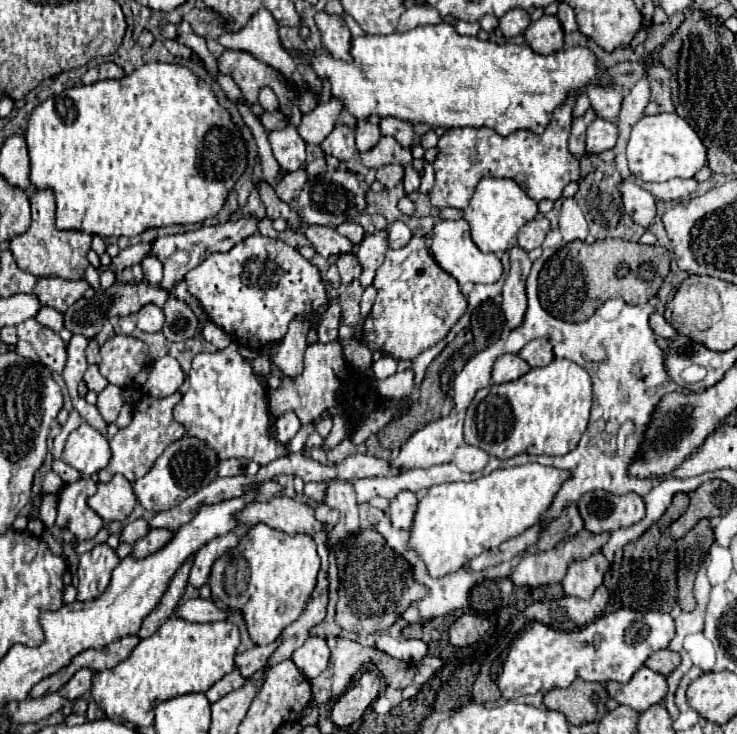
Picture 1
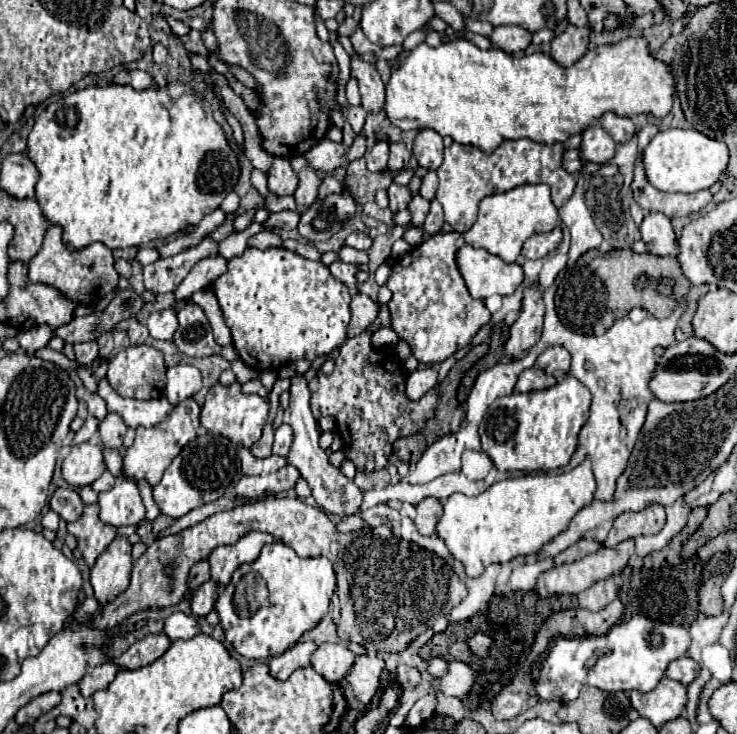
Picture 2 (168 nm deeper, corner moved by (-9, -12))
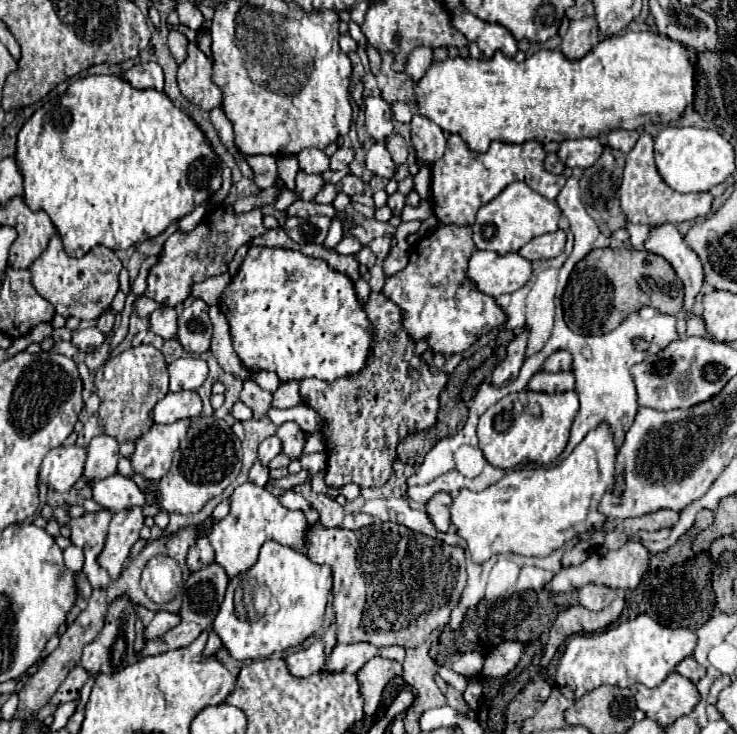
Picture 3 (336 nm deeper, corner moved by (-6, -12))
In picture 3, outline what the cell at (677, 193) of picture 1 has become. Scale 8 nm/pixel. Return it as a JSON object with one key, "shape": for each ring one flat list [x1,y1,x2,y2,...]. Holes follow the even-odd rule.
{"shape":[[642,132,636,146,626,156,624,166,624,180,620,186,620,204,630,222,636,224,664,224,664,222,684,222,684,220,696,220,700,216,706,216,712,206,712,194,710,192,696,192,696,194,680,194,674,192,664,184,660,178,656,164,654,164,654,138,648,132]]}

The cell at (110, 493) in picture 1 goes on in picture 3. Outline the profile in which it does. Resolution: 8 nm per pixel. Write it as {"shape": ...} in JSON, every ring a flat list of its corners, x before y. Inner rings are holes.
{"shape":[[114,474,114,476,108,476,100,482,96,482,92,486,92,498,96,504,110,510,112,514,116,514,120,510,132,510,134,506,140,506,146,516,154,516,160,510,160,508,148,506,146,498,138,490,138,486,122,474]]}

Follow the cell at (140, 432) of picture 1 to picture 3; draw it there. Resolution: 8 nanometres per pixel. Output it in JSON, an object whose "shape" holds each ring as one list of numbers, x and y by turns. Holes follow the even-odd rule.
{"shape":[[182,418,168,426,152,424,152,428,136,440,136,450,130,456,134,472,158,482,168,472,172,456,178,450,180,438,186,434,188,426,190,418]]}

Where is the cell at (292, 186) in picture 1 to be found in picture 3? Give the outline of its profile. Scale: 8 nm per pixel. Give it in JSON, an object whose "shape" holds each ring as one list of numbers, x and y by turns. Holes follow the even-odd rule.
{"shape":[[298,172,296,176,296,190,298,190,298,196,302,200,314,200,314,196,320,192,320,188,324,186,324,180,320,174,306,174,306,172]]}

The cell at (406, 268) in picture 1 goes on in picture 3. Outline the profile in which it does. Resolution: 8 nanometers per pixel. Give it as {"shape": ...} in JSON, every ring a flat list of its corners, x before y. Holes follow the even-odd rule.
{"shape":[[440,226,422,238,408,254,408,266,390,276,382,294,402,310,402,326,412,340,426,340,432,354,456,354,468,350,482,334,500,326,506,316,492,296,476,292,468,284,468,256,474,252,470,226]]}

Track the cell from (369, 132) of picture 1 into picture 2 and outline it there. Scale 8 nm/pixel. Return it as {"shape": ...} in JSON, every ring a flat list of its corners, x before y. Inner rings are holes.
{"shape":[[377,142,369,152,367,152,367,168,371,172,383,172,387,170,387,158,389,158,389,144,387,142]]}

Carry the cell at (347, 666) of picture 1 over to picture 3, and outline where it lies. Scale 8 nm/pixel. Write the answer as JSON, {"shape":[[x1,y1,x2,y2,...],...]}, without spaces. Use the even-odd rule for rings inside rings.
{"shape":[[372,658,368,660,356,674,360,684,360,694,364,698,364,714,372,716,382,700,382,690,390,678,398,676,402,666,396,660,386,658]]}

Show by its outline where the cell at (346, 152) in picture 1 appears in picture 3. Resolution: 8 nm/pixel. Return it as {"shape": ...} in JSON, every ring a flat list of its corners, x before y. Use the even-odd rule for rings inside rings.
{"shape":[[304,148,296,158,300,164,300,170,308,174,322,174,324,170,330,168,330,158,320,148]]}

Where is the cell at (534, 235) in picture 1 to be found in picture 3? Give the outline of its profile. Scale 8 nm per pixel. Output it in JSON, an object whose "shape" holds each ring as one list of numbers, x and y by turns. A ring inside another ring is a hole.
{"shape":[[556,230,552,234,542,234,542,236,532,238,526,246,520,248,520,256,530,262,548,260,548,258,558,256,564,250,564,244,566,244,564,230]]}

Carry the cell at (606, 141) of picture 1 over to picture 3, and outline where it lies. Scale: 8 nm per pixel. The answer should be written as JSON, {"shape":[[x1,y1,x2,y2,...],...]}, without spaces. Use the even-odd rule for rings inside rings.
{"shape":[[578,138,578,140,564,140,560,144,558,156,564,166,570,168,588,168,592,166,604,152,604,144,600,138]]}

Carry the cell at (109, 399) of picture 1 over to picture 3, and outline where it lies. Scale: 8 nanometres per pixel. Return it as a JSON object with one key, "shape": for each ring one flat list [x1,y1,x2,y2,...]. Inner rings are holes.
{"shape":[[98,434,88,446,88,458,84,466,86,480,102,480,116,474,118,464,118,442,108,434]]}

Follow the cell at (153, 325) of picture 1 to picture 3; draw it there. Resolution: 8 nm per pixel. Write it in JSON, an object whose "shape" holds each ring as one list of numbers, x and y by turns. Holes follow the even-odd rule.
{"shape":[[164,306,150,314,150,330,160,338,174,338,176,336,176,308]]}

